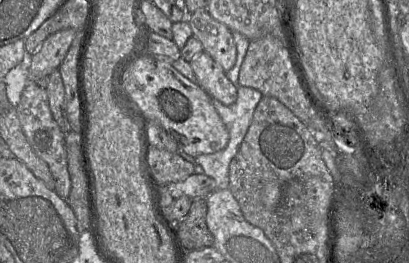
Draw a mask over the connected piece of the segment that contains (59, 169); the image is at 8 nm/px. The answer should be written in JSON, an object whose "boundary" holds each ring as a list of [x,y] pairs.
{"boundary":[[[29,82],[24,88],[20,101],[16,106],[22,131],[31,148],[45,161],[55,180],[55,192],[63,199],[68,198],[71,190],[71,179],[68,171],[65,137],[60,126],[52,116],[46,89],[41,88],[35,82]]]}

